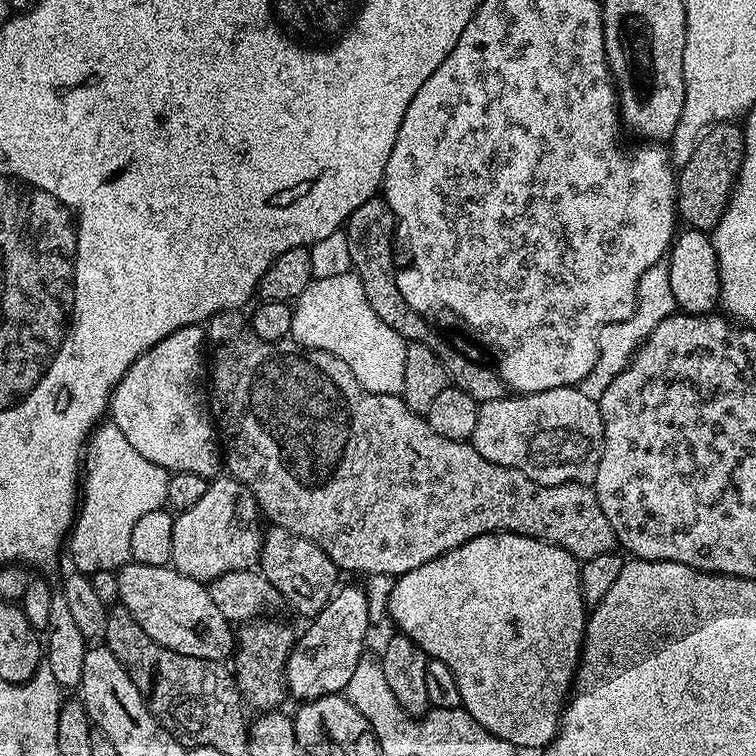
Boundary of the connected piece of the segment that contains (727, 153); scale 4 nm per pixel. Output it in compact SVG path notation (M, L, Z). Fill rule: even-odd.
M739 123L715 124L701 136L690 162L678 172L676 210L689 229L711 233L718 226L722 214L732 199L736 176L744 161L744 129Z

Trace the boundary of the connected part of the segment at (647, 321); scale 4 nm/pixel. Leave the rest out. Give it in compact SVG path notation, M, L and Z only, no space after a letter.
M661 262L650 266L638 282L634 314L622 322L607 324L601 330L600 356L596 359L594 370L590 370L590 374L586 374L586 378L580 380L578 387L582 390L582 394L586 394L586 398L599 402L602 394L606 394L606 386L610 386L610 382L614 382L614 378L618 378L618 374L622 374L622 370L626 370L626 366L632 361L632 355L643 346L646 338L650 338L654 326L658 326L658 322L662 322L662 318L673 315L676 311L676 299L670 290L667 263Z

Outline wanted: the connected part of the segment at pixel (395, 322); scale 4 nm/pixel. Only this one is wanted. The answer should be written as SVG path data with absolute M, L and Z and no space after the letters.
M382 198L367 200L365 204L358 206L358 210L354 210L354 214L348 216L346 225L352 271L362 282L362 290L366 290L366 302L370 302L370 310L374 310L374 314L378 314L378 318L382 318L382 322L386 322L386 326L390 326L390 330L394 330L394 334L398 334L405 342L430 346L430 350L434 350L442 366L446 366L449 381L466 394L470 394L470 398L478 402L497 400L498 397L505 395L506 389L500 377L497 376L495 367L488 365L487 368L486 365L463 356L454 345L447 344L428 325L431 323L425 317L412 309L410 302L406 302L406 298L402 298L394 282L394 266L389 257L391 238L388 237L388 232L396 232L398 225L390 224L390 220L396 220L396 218L390 218L392 212L386 212L386 205L387 202Z

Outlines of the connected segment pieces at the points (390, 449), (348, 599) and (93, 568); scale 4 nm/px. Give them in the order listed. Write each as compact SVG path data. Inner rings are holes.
M240 310L216 312L206 322L206 344L210 349L210 400L214 405L214 420L218 425L219 439L222 441L222 456L226 461L227 475L250 490L261 513L267 519L269 516L275 527L285 528L302 538L313 540L333 560L341 573L366 572L369 577L374 575L398 577L434 558L445 556L447 552L462 546L467 540L498 531L545 540L547 544L566 550L581 562L598 554L606 554L617 547L614 526L610 526L606 514L602 514L602 506L598 506L598 498L589 485L575 483L546 486L526 478L526 474L510 466L498 466L498 462L482 458L482 454L478 454L478 450L474 450L470 442L451 440L442 438L442 434L434 434L427 419L419 412L412 412L410 406L406 406L406 402L400 396L366 390L358 382L358 378L354 378L350 366L346 366L342 358L324 352L321 348L305 348L304 345L295 343L291 339L271 344L254 335L246 334L249 328L250 324L245 313Z
M341 587L311 619L311 624L297 641L285 669L287 691L300 702L341 693L349 684L358 662L364 658L364 646L372 629L367 593L360 587Z
M101 423L93 431L82 457L82 499L66 540L67 555L72 555L71 567L85 574L112 574L129 563L130 533L150 510L167 505L169 475L168 469L150 462L150 458L142 458L116 424Z

